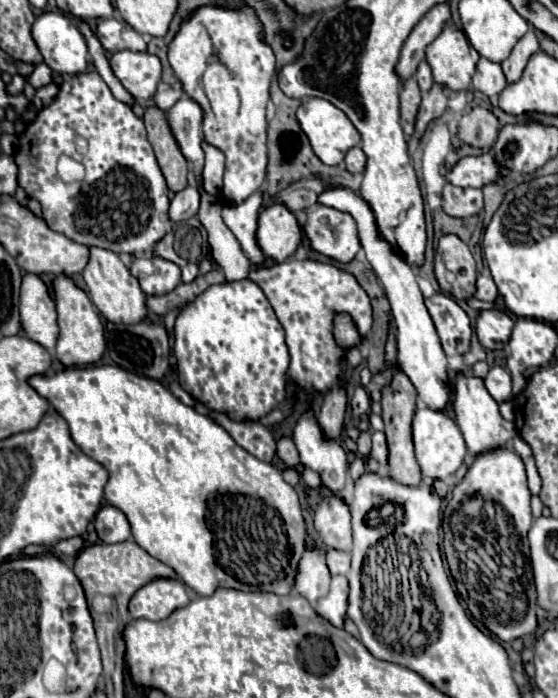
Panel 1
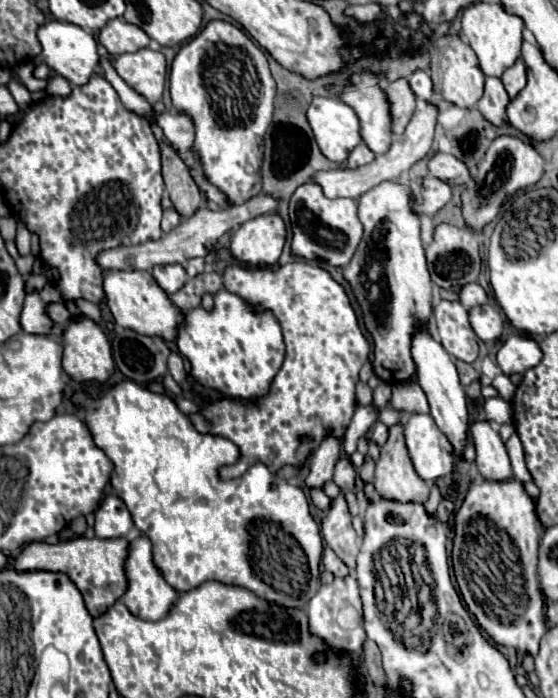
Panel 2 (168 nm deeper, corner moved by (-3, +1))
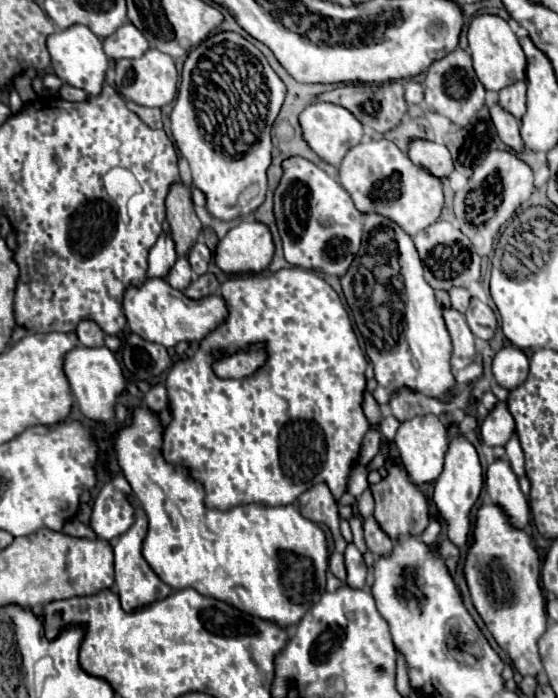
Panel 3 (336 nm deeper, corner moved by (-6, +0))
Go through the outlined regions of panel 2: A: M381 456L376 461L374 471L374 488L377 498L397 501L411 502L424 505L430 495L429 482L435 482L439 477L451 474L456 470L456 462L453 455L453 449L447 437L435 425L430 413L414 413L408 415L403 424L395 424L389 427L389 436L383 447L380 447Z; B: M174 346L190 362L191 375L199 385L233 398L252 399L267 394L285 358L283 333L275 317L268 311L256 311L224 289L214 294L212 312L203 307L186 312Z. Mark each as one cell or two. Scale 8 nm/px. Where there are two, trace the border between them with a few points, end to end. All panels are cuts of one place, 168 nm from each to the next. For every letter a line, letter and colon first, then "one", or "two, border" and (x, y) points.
A: two, border (403, 424), (402, 436), (404, 445), (414, 471), (428, 482)
B: one

